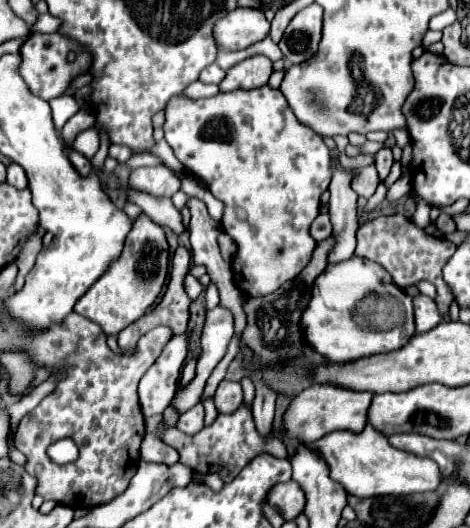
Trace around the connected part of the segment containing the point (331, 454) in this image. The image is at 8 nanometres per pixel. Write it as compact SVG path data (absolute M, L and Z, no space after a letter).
M370 423L360 433L354 431L330 431L314 443L308 443L312 451L330 467L330 477L338 481L350 495L366 499L380 495L410 495L416 491L432 491L440 485L440 473L430 459L416 457L400 451L388 443L388 437L376 431Z

